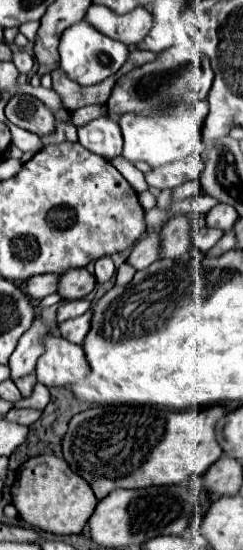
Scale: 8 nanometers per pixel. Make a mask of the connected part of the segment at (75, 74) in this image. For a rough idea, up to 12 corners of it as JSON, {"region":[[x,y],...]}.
{"region":[[87,21],[63,31],[59,67],[81,85],[115,75],[127,45]]}

